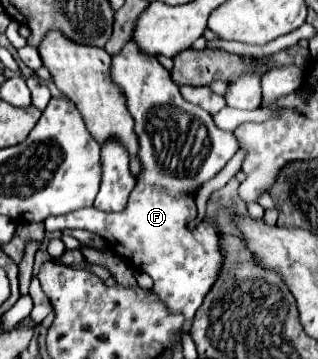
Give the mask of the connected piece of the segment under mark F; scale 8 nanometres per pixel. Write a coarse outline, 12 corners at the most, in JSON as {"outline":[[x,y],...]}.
{"outline":[[128,42],[142,176],[122,212],[44,220],[80,228],[154,280],[192,320],[222,266],[194,196],[236,154],[234,132],[186,102]]}

